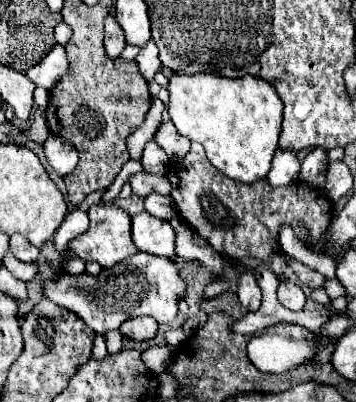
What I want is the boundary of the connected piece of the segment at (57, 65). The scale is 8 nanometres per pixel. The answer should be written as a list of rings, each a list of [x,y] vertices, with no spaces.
[[[53,46],[53,50],[33,68],[25,72],[25,76],[35,84],[45,90],[53,90],[55,84],[69,72],[69,60],[65,56],[63,46]]]

